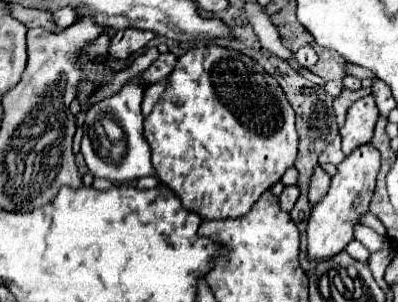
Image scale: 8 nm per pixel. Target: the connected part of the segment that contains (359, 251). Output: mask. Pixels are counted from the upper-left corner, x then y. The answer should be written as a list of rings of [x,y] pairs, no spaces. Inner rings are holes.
[[[352,241],[352,243],[348,243],[348,247],[346,247],[346,253],[352,257],[356,257],[356,261],[362,261],[362,263],[368,263],[368,257],[370,257],[370,251],[360,243],[360,241]]]

